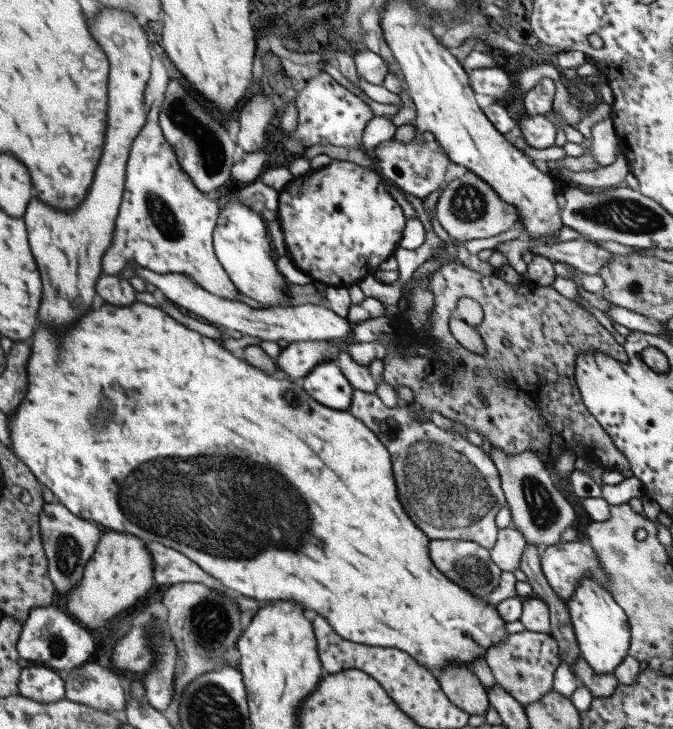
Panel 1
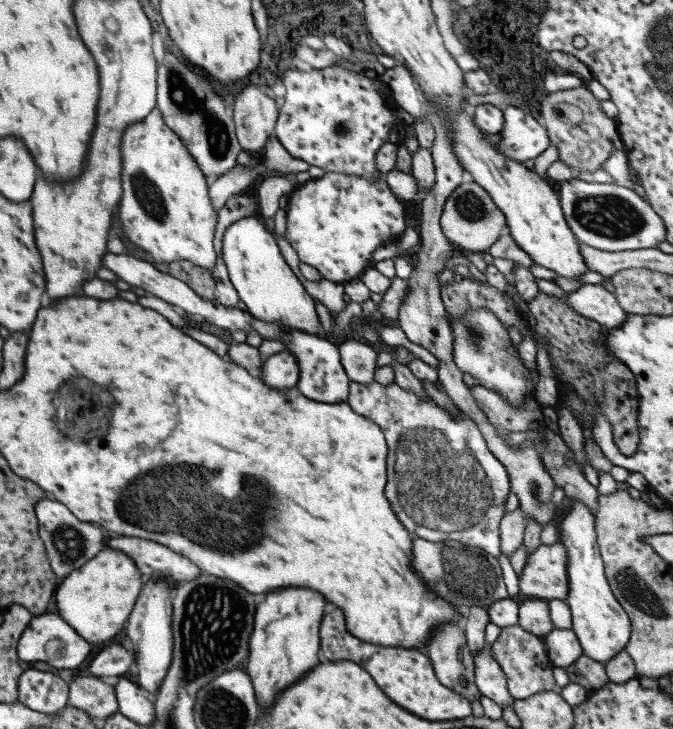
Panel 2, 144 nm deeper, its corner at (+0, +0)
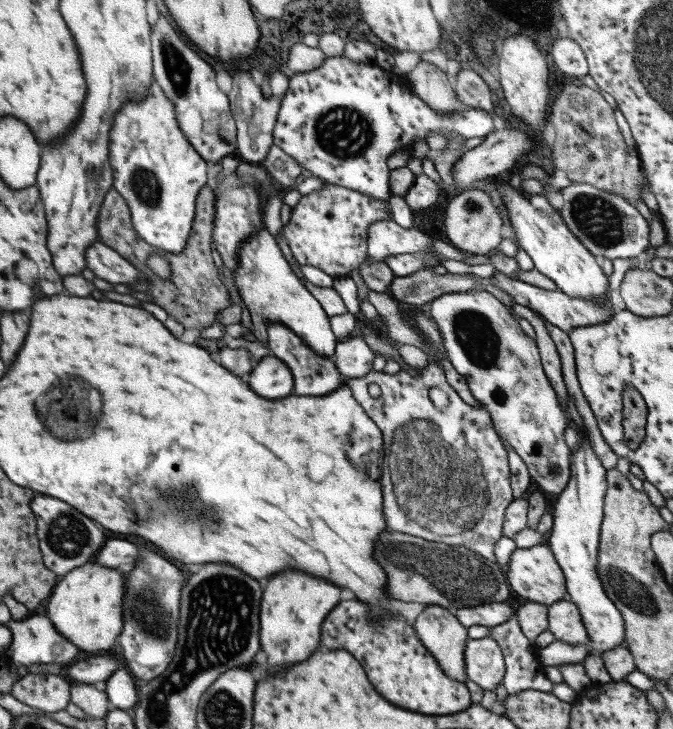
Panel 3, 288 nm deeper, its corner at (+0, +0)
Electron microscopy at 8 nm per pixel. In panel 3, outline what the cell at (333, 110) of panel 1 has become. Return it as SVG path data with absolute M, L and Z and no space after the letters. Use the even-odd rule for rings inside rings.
M339 56L327 58L319 68L311 72L295 72L295 76L289 78L289 88L281 98L277 122L273 128L273 146L291 156L301 166L301 170L309 170L313 178L325 180L325 184L335 184L341 188L357 190L365 196L387 200L391 196L391 172L387 170L385 162L393 152L409 150L411 140L425 138L427 132L445 134L453 130L465 140L485 138L495 130L495 114L499 114L499 110L489 112L483 108L465 108L453 116L439 116L411 90L411 86L405 86L397 74L383 70L377 64L361 64Z

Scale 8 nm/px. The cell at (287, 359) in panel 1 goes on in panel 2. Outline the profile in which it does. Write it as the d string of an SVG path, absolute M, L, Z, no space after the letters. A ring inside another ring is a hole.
M291 350L263 358L261 380L271 388L293 388L299 380L299 362Z

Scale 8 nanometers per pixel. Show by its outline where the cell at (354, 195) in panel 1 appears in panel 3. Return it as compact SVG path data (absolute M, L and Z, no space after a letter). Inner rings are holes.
M325 184L321 190L299 198L299 202L291 208L289 222L283 226L283 236L289 242L293 260L299 266L309 264L333 278L349 276L349 272L359 268L359 264L363 264L367 258L369 226L373 222L393 220L389 208L389 202L383 198L365 196L357 190L341 188L335 184Z

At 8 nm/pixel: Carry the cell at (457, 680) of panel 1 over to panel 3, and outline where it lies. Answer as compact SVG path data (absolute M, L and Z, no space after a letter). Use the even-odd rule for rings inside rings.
M429 606L419 614L413 628L415 628L415 634L421 642L421 646L437 662L437 666L443 670L443 674L455 682L465 684L469 680L467 672L465 672L465 644L467 644L469 636L467 636L467 630L461 626L461 622L455 616L451 616L449 612L445 612L445 608Z

